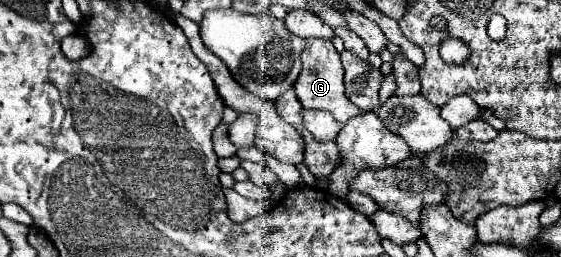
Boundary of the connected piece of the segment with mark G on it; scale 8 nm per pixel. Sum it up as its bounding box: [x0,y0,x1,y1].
[295,39,363,125]

